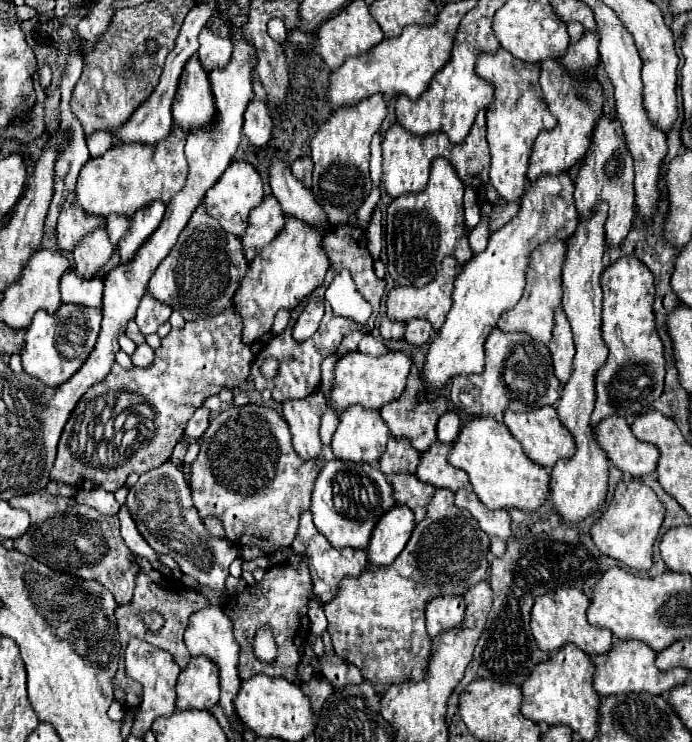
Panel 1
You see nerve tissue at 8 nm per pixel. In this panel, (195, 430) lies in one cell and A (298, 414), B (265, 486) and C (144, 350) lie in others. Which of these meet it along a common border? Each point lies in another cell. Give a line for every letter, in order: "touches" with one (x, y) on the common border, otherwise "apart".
A: apart
B: touches (205, 430)
C: apart

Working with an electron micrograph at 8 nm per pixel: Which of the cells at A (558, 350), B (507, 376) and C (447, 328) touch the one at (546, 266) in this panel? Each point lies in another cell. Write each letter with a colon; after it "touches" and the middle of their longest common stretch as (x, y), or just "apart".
A: touches (553, 323)
B: touches (524, 332)
C: touches (524, 275)

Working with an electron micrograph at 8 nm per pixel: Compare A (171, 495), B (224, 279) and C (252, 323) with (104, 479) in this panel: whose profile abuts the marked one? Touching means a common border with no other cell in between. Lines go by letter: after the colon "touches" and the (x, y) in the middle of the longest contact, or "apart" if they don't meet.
A: touches (154, 467)
B: touches (210, 316)
C: touches (242, 325)

